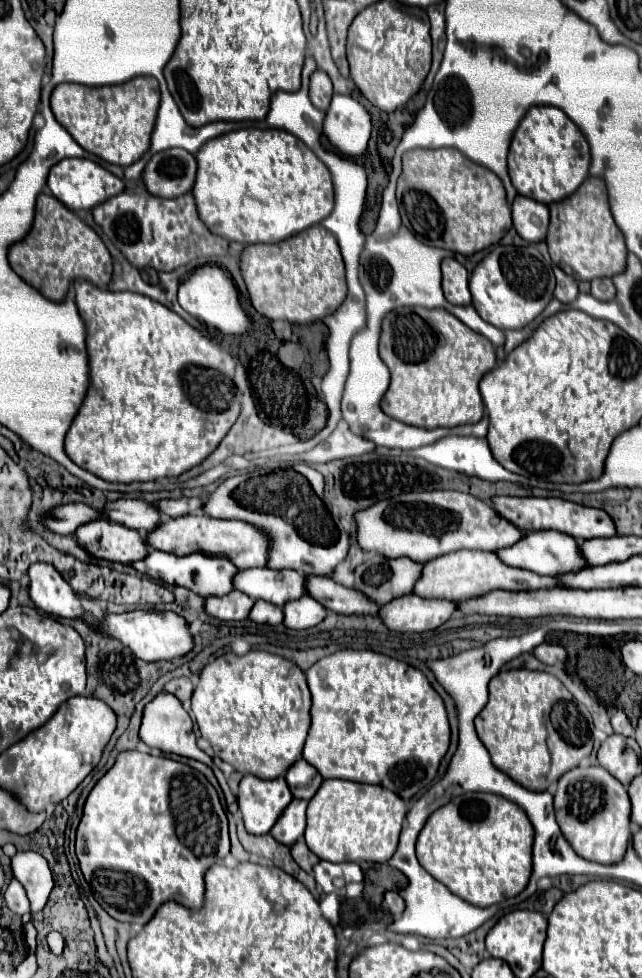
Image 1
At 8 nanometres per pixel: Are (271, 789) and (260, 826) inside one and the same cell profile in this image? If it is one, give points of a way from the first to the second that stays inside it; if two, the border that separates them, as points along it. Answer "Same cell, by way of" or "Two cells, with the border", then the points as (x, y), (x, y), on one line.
Same cell, by way of (271, 797), (267, 810)

